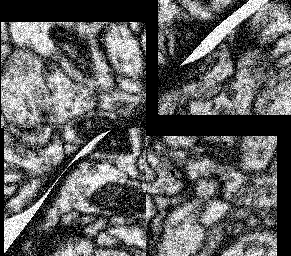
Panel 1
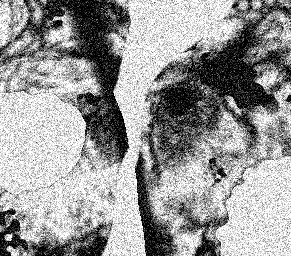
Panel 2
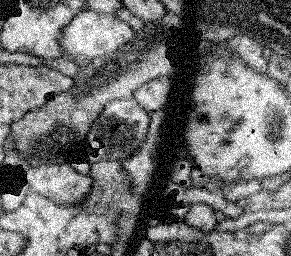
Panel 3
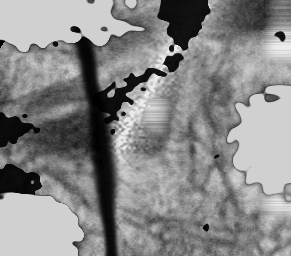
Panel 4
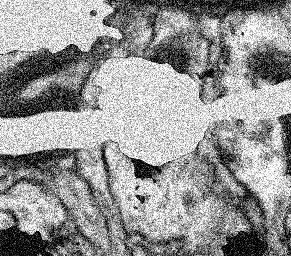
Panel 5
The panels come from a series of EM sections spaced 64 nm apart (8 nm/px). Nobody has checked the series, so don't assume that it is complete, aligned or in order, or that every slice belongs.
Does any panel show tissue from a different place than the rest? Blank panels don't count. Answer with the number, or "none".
none

